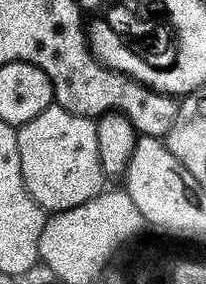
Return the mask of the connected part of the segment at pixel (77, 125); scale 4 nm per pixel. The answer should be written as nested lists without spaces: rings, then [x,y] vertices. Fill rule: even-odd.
[[[53,103],[33,121],[17,128],[23,183],[31,197],[48,213],[65,211],[99,195],[106,182],[98,157],[96,121],[70,113]]]

